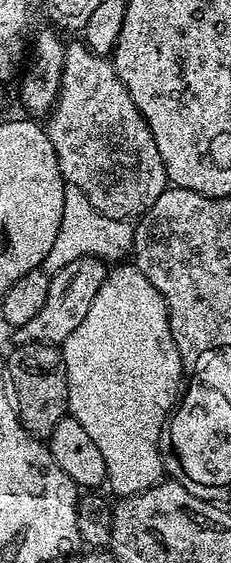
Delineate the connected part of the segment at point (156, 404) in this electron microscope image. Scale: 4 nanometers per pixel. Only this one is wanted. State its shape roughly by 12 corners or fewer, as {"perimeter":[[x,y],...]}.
{"perimeter":[[105,273],[62,344],[116,496],[165,477],[185,369],[166,300]]}

